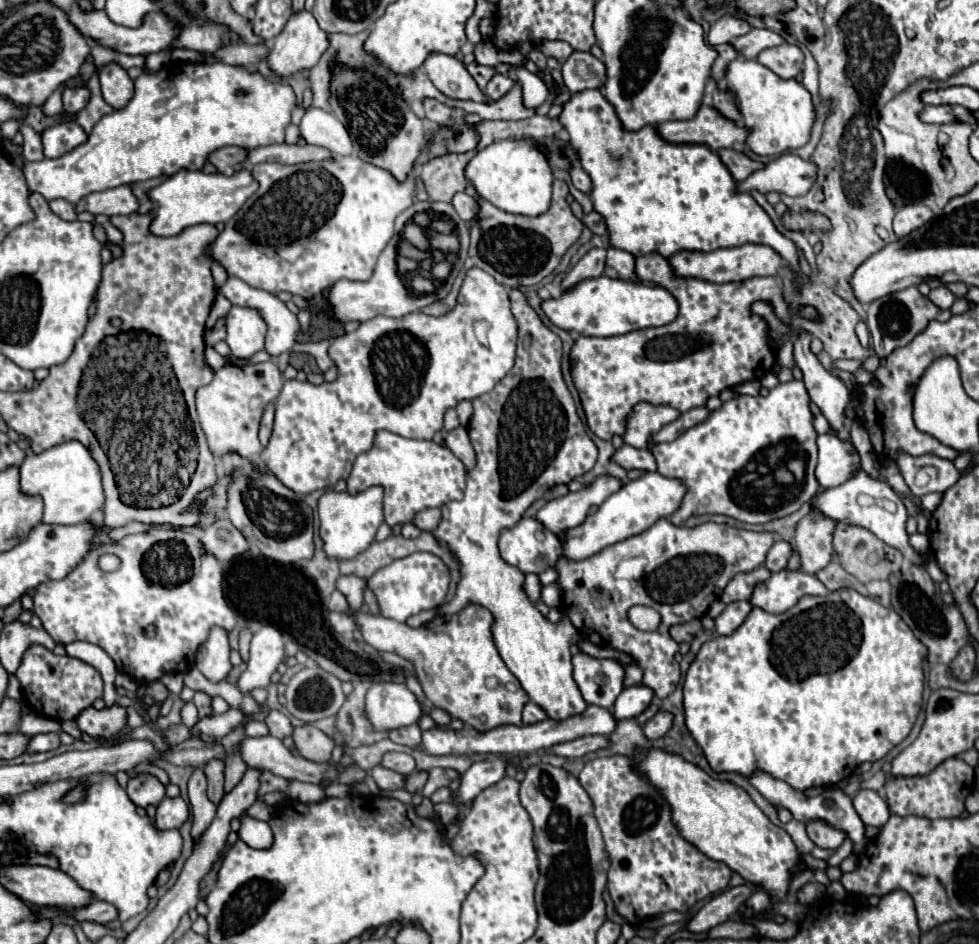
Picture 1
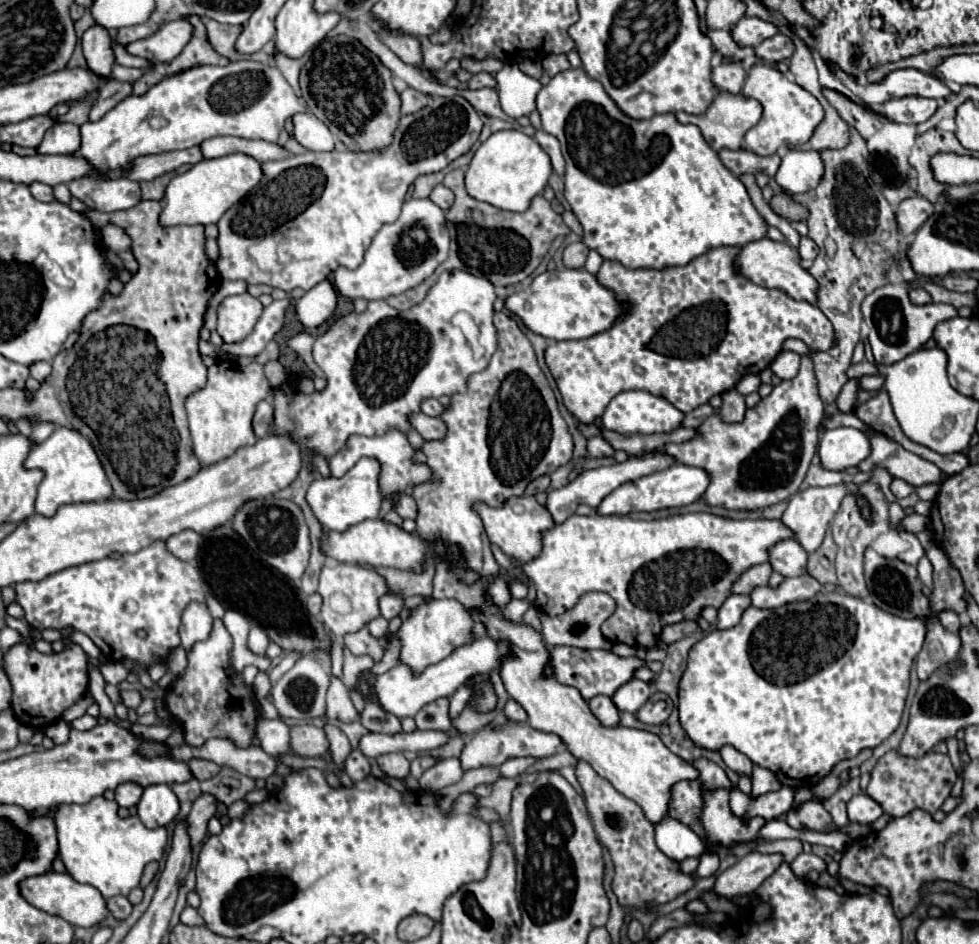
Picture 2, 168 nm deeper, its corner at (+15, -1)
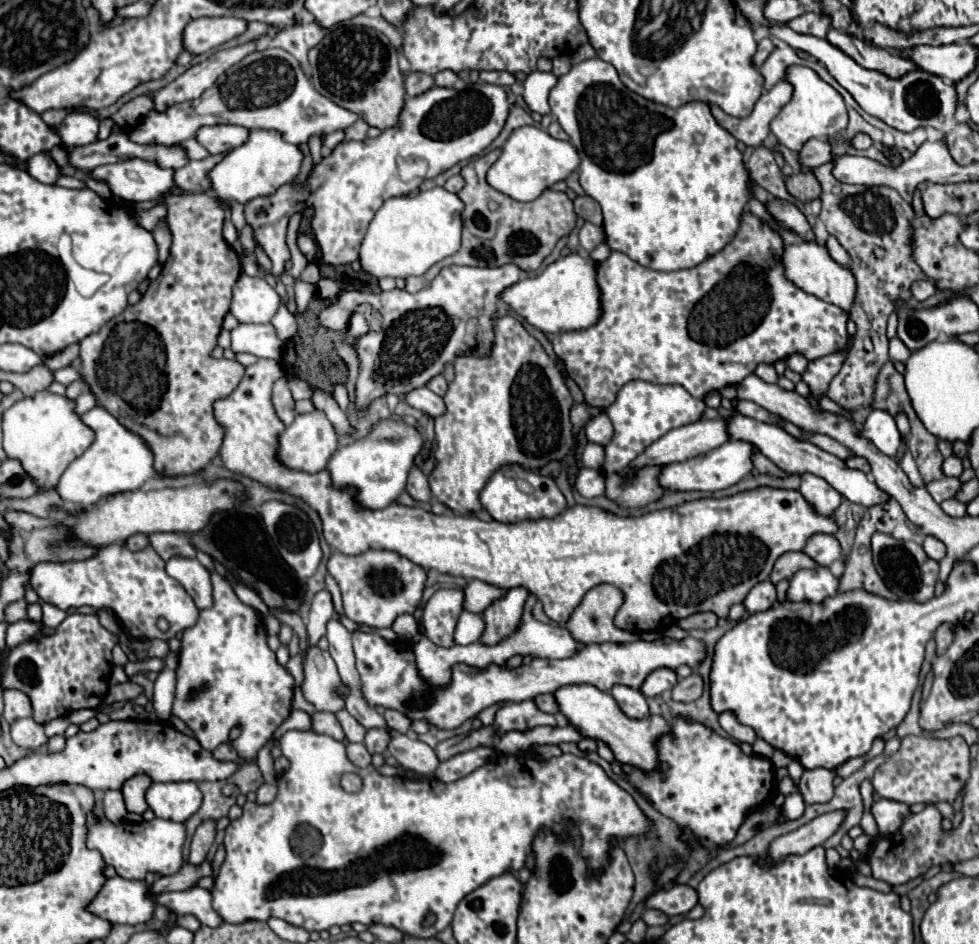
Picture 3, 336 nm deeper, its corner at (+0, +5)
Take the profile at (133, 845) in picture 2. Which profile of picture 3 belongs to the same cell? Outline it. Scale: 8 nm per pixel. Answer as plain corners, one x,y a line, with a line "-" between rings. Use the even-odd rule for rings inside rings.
96,800
96,816
100,822
88,832
88,848
102,852
108,866
114,866
116,872
130,880
142,880
148,872
158,874
176,874
182,868
182,844
186,840
186,828
180,822
154,818
142,824
114,824
104,816
102,800

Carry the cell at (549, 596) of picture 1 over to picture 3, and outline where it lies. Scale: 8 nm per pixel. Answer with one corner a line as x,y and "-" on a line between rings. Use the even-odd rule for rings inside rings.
462,612
454,630
454,644
468,646
480,638
480,632
484,632
482,616
472,612

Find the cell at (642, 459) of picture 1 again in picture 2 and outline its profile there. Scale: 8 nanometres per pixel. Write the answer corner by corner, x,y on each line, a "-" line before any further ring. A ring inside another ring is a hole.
601,436
591,438
589,444
587,444
587,450
589,450
591,458
613,458
613,454
615,454
613,446
605,438
601,438

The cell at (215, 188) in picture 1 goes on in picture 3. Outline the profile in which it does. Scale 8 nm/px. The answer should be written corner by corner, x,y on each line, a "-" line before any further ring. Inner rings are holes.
250,130
248,140
234,148
226,158
216,164
216,168
210,172
212,180
212,194
214,198
224,202
250,202
258,196
272,196
280,186
290,184
300,174
304,160
304,152
298,148
298,144
290,144
282,138
276,130

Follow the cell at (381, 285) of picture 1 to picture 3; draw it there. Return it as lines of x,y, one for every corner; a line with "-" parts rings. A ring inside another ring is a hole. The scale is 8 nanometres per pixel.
434,186
430,190
390,198
376,212
374,220
368,226
366,238
360,248
362,268
376,276
392,276
392,278
408,278
410,274
422,276
430,266
452,256
460,248
460,210
454,200
456,194
448,192
442,186

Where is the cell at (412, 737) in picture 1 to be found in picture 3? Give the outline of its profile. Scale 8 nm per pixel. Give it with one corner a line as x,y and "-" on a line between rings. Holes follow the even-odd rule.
386,710
384,712
384,720
388,722
390,728
394,728
398,732
408,732
410,730
410,720
404,714
396,712
396,710

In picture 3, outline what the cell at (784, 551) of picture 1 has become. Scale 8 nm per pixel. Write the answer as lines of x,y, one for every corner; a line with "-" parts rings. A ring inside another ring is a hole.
816,534
808,540
804,552
812,556
820,566
830,566
834,560
842,556
840,542
830,534

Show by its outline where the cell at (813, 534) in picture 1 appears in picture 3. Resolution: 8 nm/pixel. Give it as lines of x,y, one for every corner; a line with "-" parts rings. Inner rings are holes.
802,474
800,492
814,506
814,510
824,516
834,514
834,510
840,506
842,500
840,492
836,492
824,478
814,474

